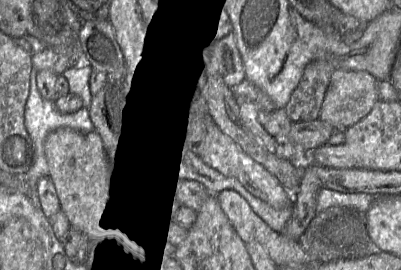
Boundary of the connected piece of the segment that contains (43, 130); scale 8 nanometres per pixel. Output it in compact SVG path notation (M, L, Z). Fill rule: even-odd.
M31 68L29 95L24 111L24 124L34 143L35 157L30 169L24 175L20 175L26 176L28 181L33 182L36 182L41 177L48 176L49 167L44 152L44 142L50 132L60 127L68 127L82 132L91 132L95 130L89 115L89 110L87 108L81 107L79 110L73 113L64 114L56 109L54 100L49 100L42 97L37 87L36 76L36 70Z

